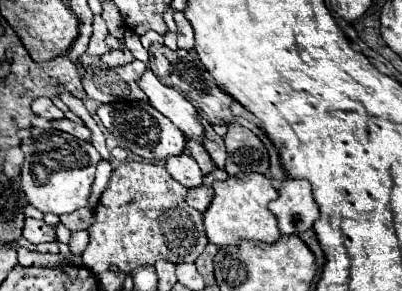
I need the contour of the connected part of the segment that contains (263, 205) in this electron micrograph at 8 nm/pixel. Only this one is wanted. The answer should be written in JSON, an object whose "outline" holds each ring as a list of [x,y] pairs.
{"outline":[[[257,173],[257,175],[227,177],[225,181],[215,181],[213,189],[215,189],[215,197],[209,209],[203,213],[203,223],[205,223],[205,233],[209,243],[217,247],[235,245],[241,239],[275,243],[281,237],[275,215],[267,209],[269,201],[273,201],[279,193],[265,175]]]}

